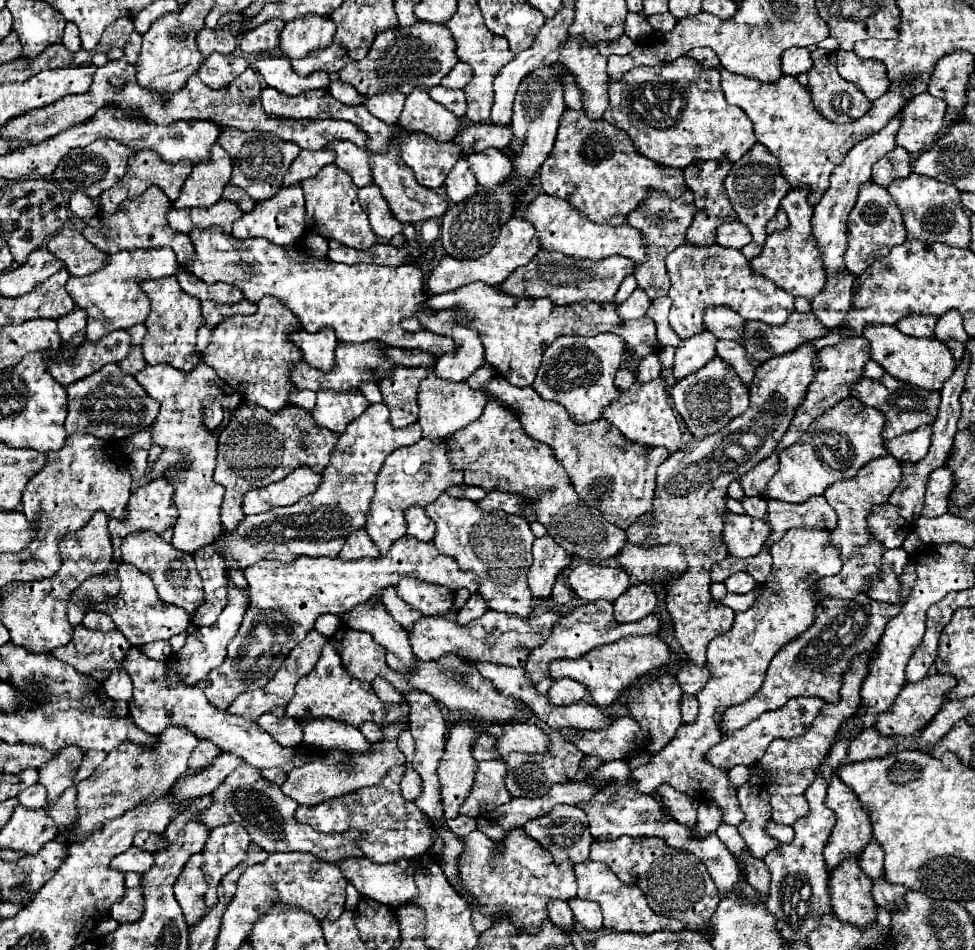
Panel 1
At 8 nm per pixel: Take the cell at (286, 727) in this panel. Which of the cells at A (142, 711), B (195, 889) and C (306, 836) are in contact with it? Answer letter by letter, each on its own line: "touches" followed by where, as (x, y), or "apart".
A: touches (273, 738)
B: apart
C: apart

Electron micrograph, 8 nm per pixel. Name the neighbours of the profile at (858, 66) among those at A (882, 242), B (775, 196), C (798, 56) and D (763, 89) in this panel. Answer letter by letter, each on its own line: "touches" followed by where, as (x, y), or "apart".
A: apart
B: apart
C: apart
D: touches (883, 94)

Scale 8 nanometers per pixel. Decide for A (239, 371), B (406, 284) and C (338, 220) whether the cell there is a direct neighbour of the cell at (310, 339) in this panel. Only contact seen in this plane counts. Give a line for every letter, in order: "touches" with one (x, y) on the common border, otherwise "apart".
A: touches (295, 344)
B: touches (323, 328)
C: apart

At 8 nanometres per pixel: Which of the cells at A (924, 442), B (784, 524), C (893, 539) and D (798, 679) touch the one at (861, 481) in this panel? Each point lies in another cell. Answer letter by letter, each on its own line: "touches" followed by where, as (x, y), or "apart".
A: touches (895, 458)
B: touches (834, 511)
C: touches (868, 527)
D: touches (844, 598)

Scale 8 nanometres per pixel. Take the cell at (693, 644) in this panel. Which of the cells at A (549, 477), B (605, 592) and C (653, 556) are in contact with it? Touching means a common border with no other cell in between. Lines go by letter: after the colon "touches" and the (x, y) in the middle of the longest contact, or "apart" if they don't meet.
A: touches (626, 536)
B: apart
C: touches (664, 545)

